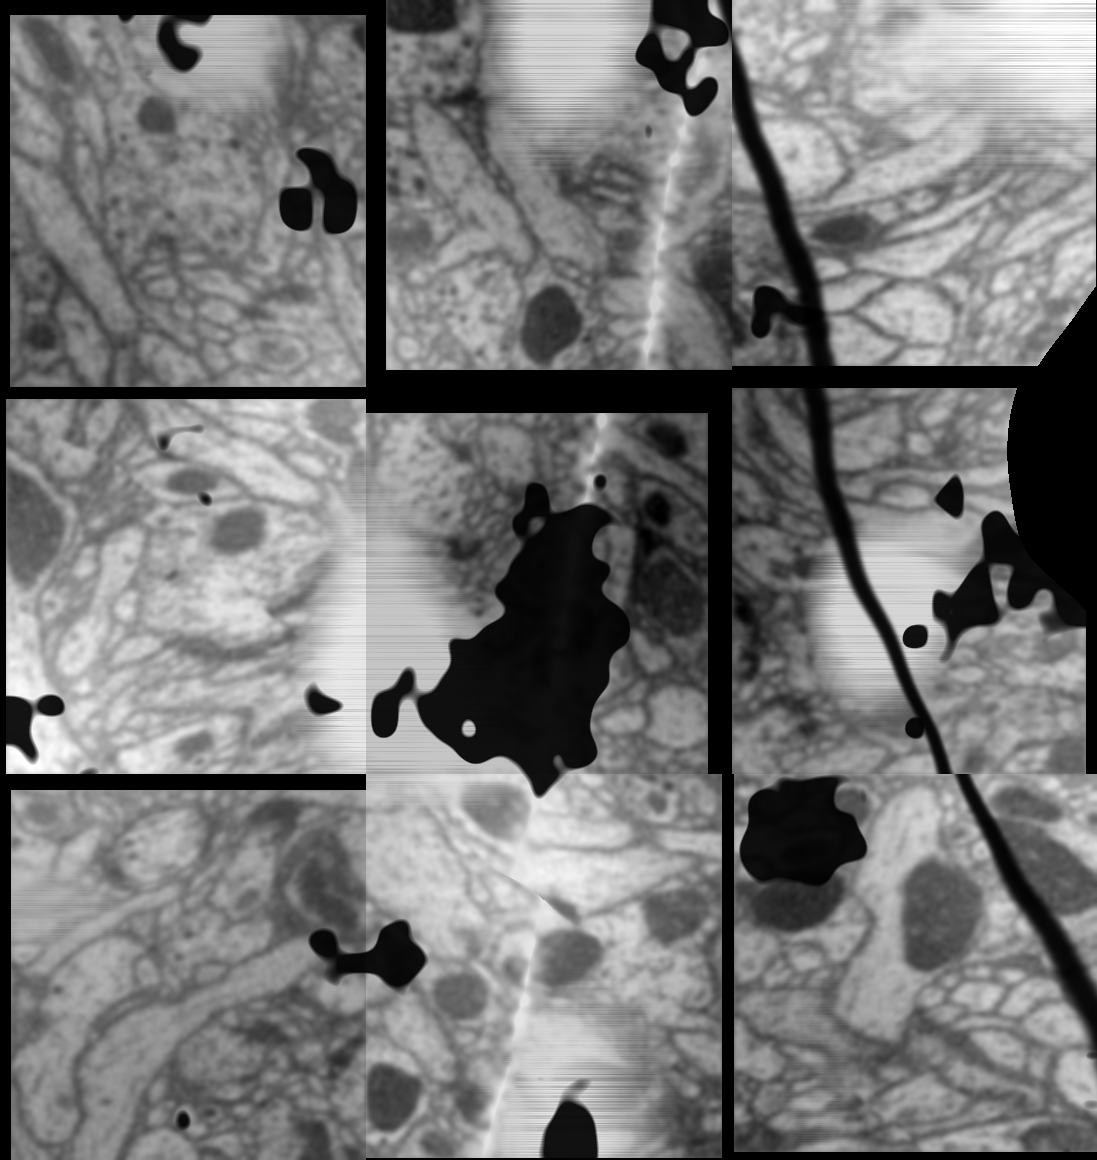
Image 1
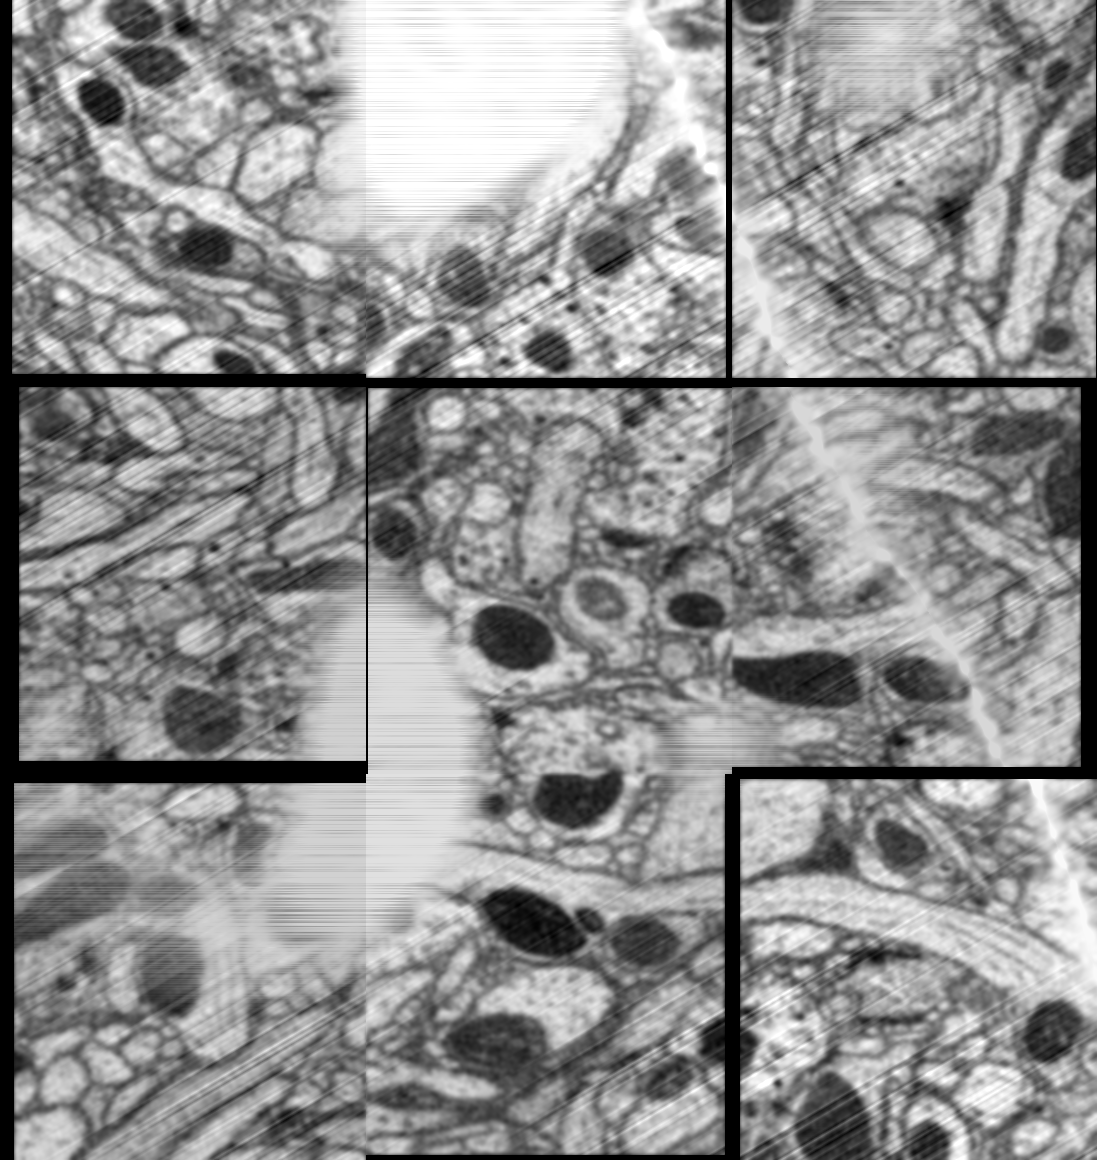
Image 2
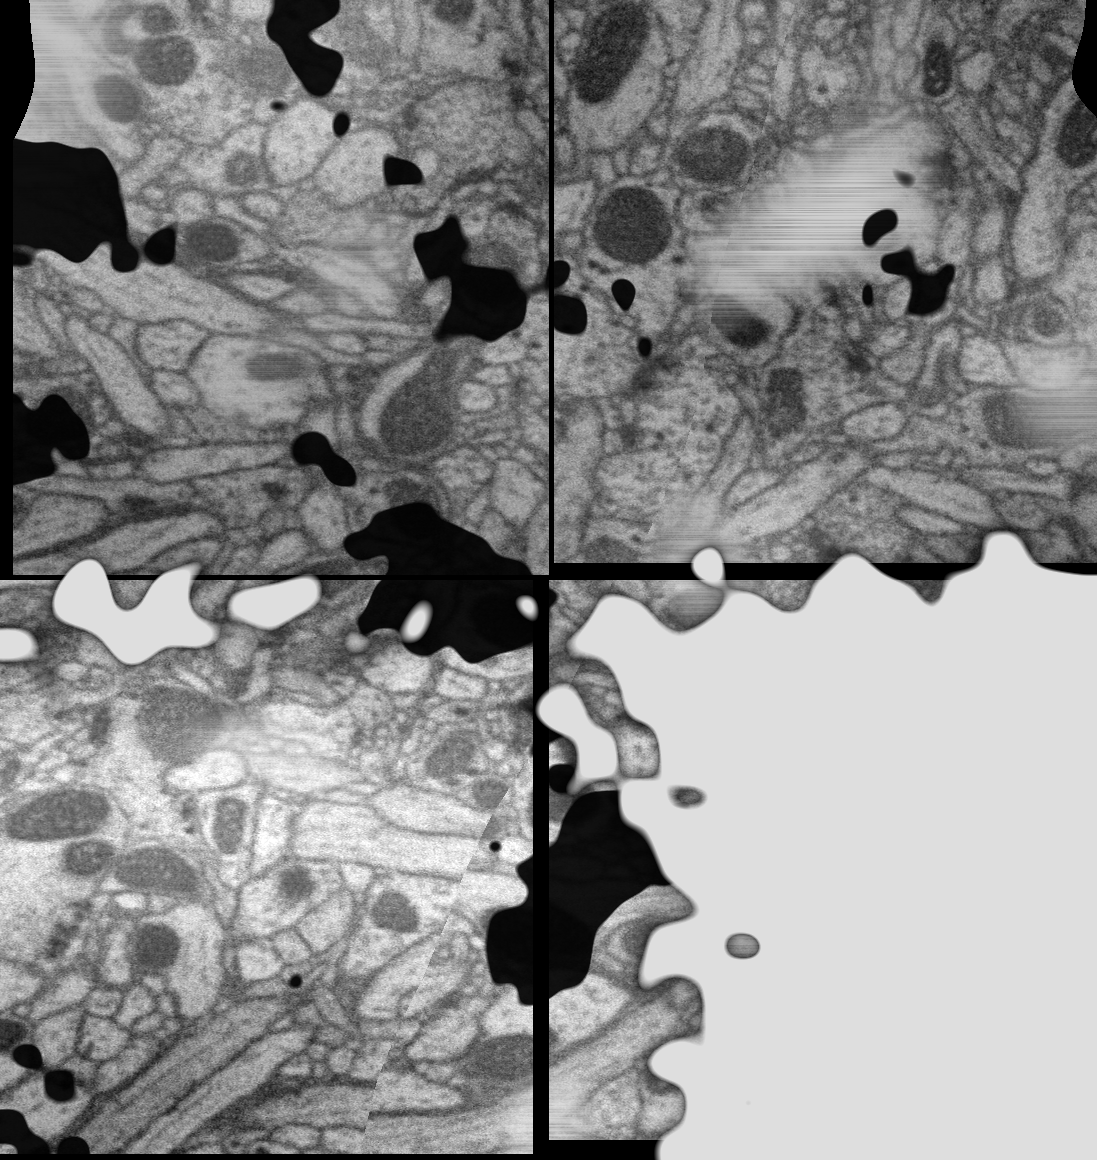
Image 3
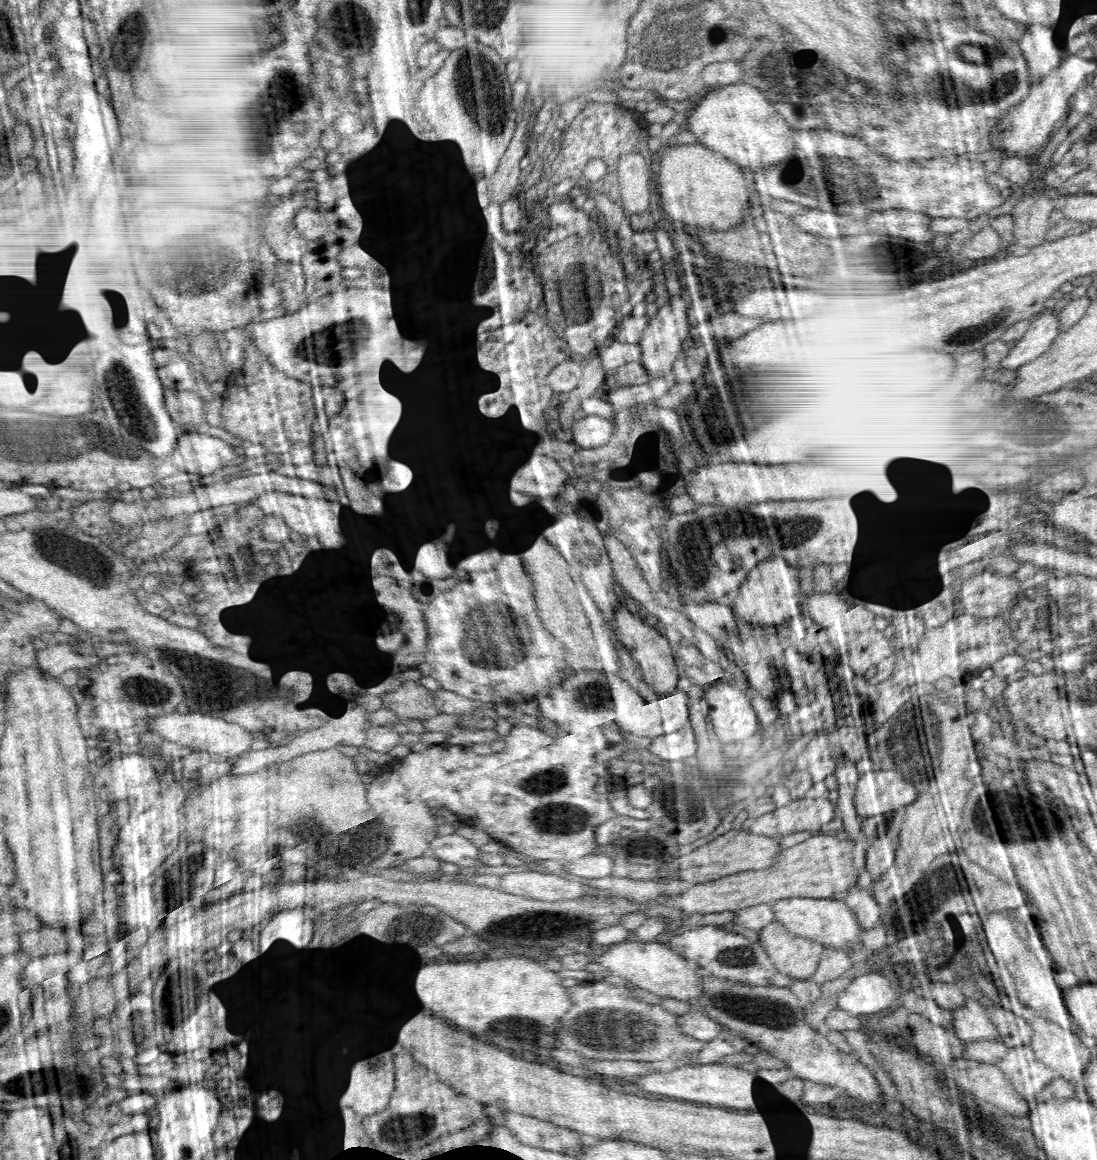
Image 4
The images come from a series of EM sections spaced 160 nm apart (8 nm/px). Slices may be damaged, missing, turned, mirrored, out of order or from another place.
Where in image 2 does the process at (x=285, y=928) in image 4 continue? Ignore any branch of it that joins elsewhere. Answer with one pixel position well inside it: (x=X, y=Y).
(x=799, y=942)

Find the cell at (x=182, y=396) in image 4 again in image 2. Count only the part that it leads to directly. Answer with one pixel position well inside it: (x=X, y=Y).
(x=915, y=351)

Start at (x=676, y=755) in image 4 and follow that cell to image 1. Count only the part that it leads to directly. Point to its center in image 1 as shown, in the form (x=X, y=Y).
(x=632, y=720)

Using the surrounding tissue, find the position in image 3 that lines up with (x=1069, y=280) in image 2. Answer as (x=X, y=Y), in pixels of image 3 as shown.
(x=1065, y=278)

